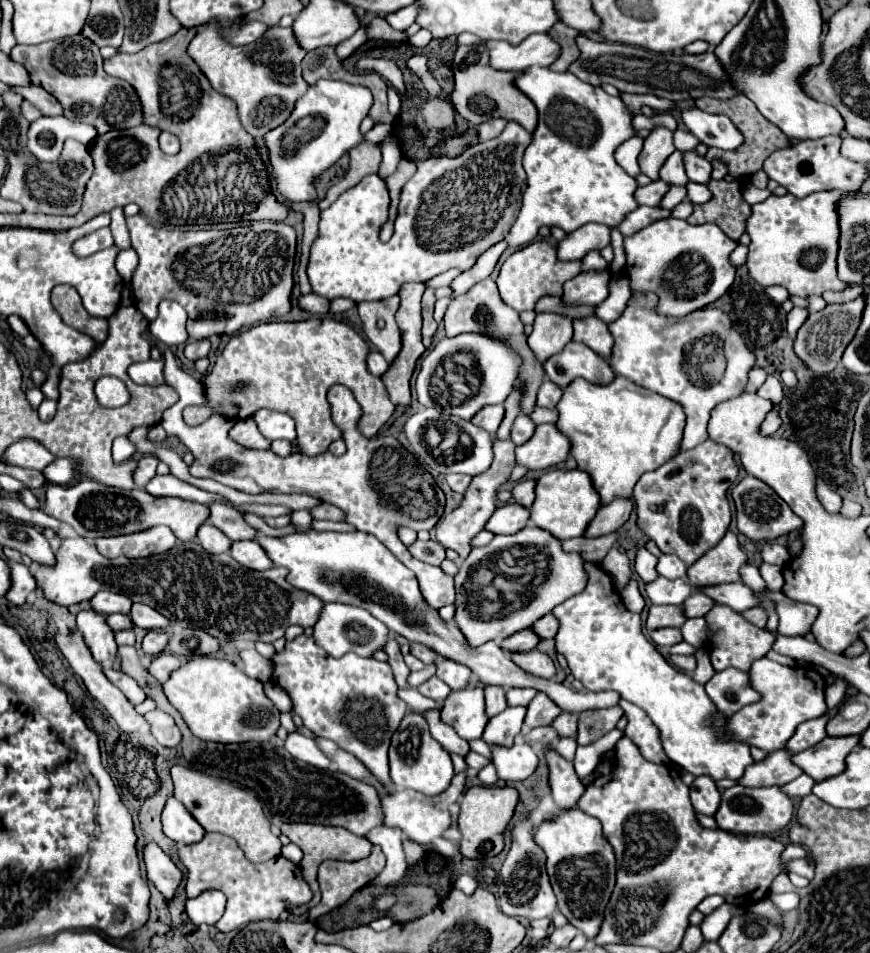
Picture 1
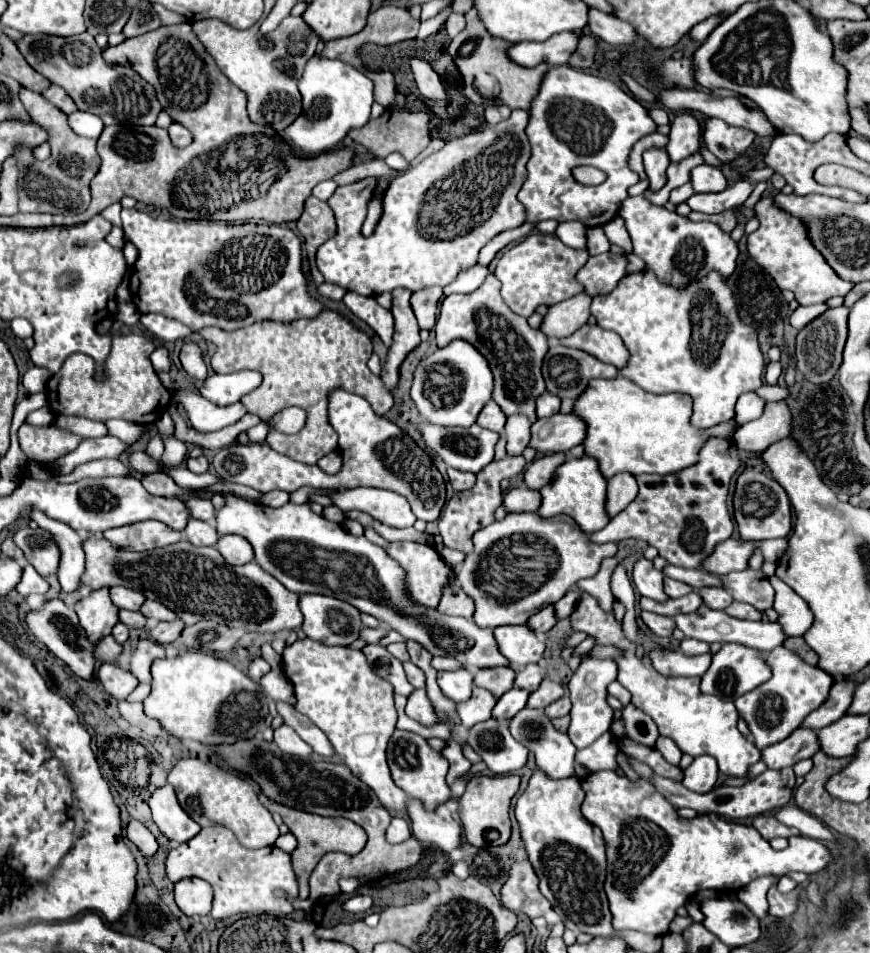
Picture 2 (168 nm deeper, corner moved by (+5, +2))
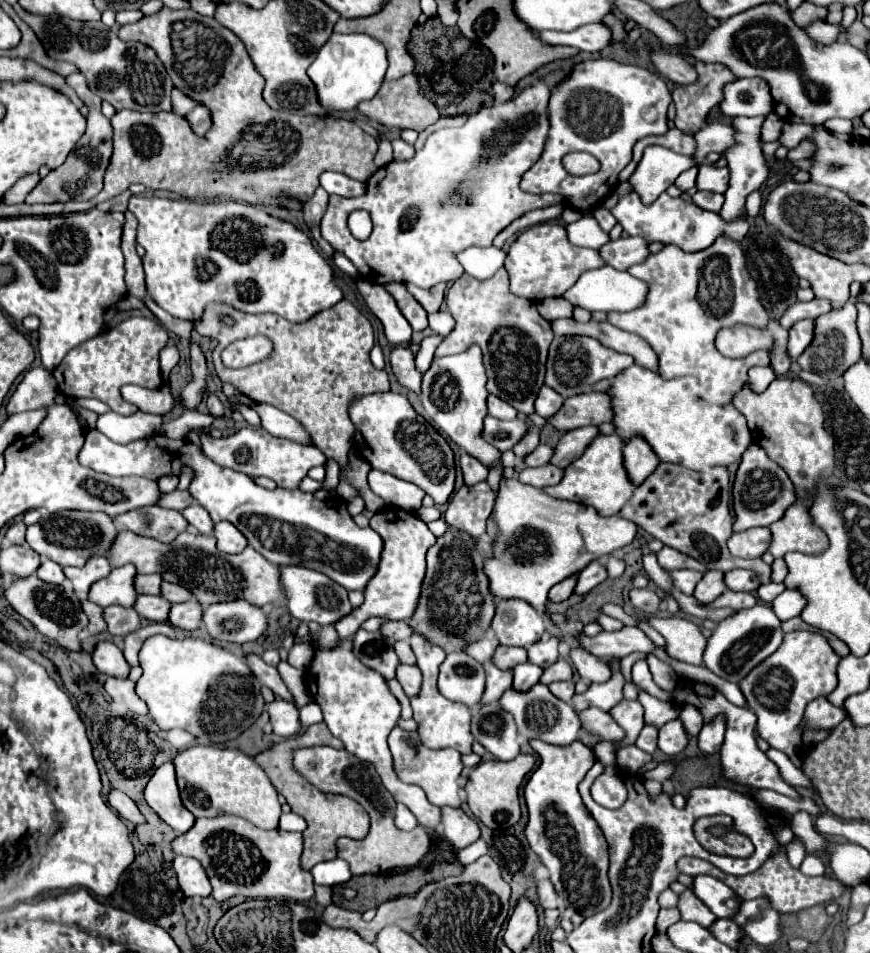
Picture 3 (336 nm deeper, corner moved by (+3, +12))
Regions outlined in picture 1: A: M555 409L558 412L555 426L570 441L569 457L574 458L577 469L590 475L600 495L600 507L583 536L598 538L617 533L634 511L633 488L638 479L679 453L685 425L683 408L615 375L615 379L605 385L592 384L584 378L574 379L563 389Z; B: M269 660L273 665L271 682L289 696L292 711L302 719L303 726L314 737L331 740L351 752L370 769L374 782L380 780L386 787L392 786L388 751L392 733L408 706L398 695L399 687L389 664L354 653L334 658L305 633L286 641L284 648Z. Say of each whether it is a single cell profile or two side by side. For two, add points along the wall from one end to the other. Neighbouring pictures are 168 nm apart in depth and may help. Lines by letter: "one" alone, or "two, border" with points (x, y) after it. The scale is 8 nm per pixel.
A: two, border (631, 499), (619, 497), (600, 507)
B: one

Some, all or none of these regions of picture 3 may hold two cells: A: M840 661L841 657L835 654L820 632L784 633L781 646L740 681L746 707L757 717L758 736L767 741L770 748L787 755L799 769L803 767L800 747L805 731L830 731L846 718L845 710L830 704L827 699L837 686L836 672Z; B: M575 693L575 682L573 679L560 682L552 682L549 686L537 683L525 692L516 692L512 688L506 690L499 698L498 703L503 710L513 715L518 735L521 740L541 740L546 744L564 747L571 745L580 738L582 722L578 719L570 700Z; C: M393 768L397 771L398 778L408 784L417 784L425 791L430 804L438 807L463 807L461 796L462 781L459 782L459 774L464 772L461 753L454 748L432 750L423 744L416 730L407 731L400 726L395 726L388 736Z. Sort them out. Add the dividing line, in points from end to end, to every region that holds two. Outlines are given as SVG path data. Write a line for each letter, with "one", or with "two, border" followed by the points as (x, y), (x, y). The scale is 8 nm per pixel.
A: two, border (826, 698), (818, 695), (804, 709), (799, 725), (802, 734)
B: two, border (548, 686), (548, 689), (556, 697), (569, 703)
C: one

